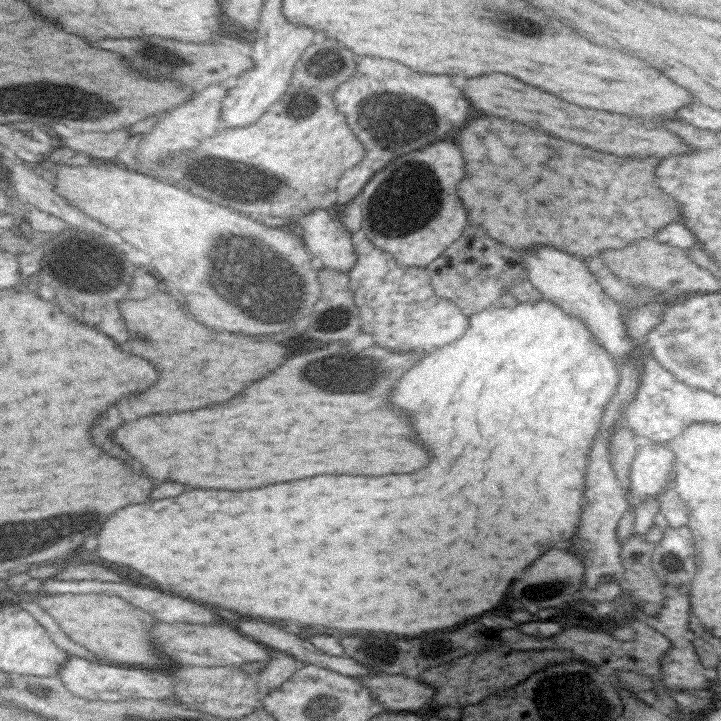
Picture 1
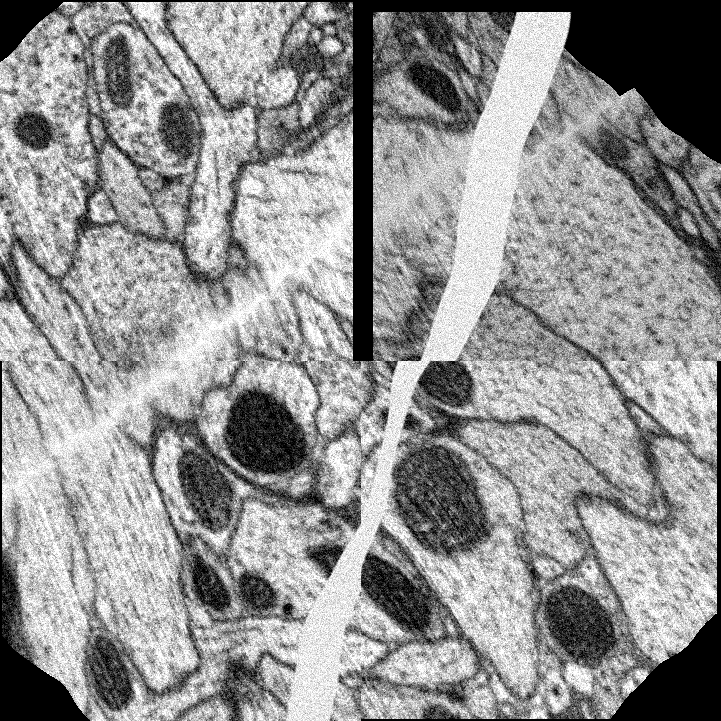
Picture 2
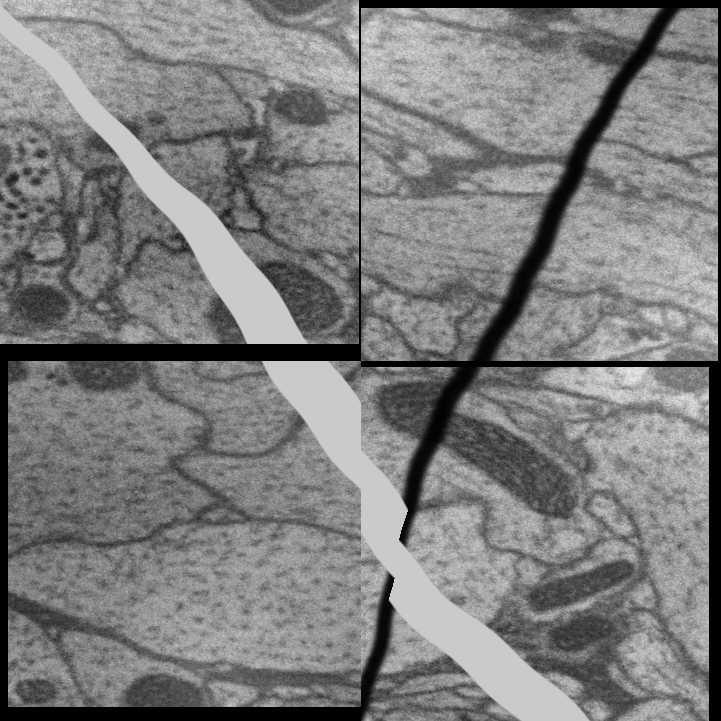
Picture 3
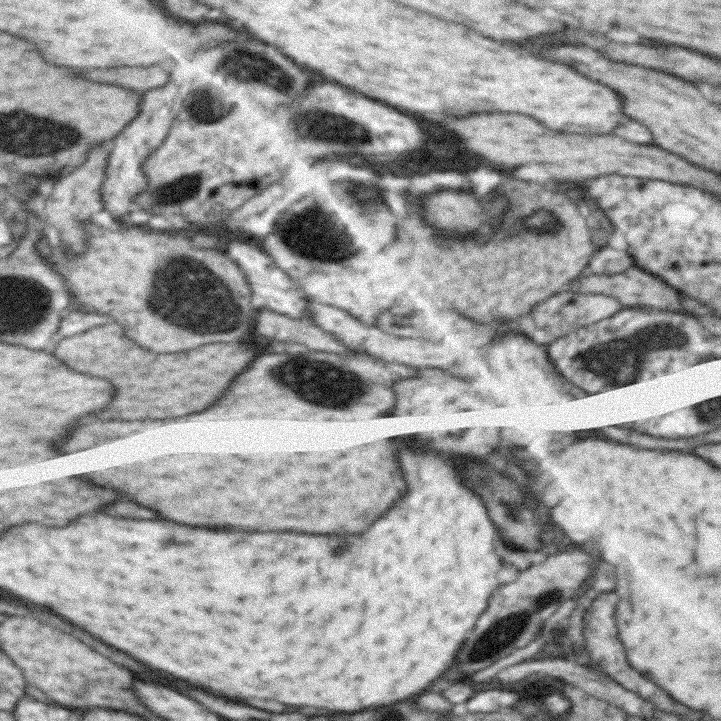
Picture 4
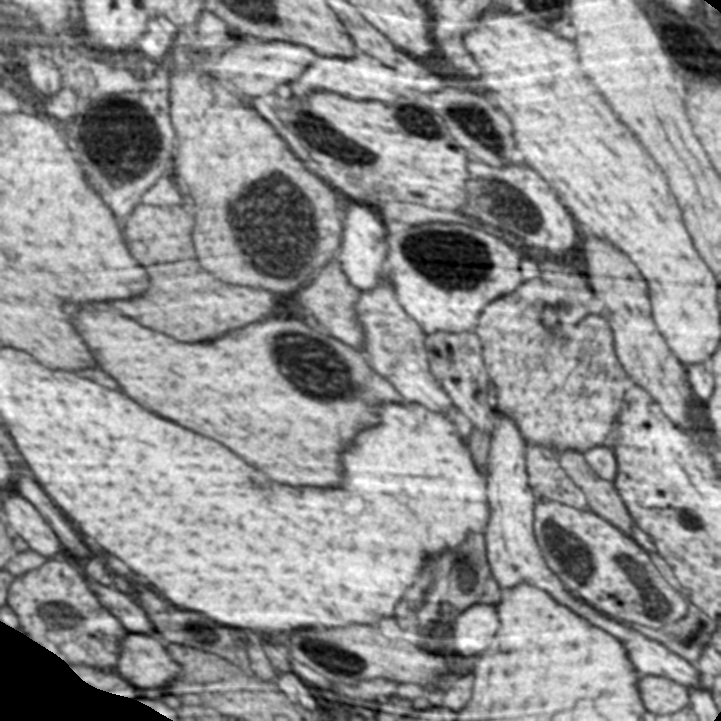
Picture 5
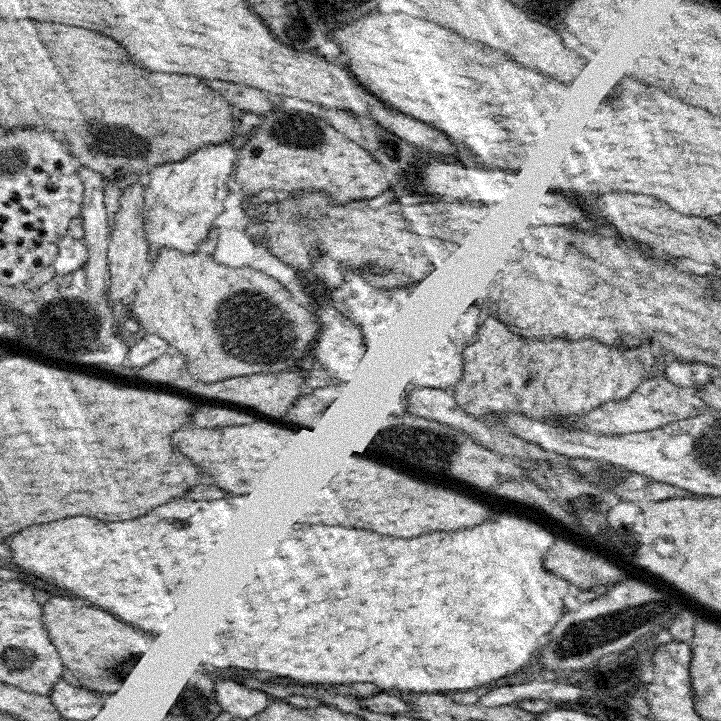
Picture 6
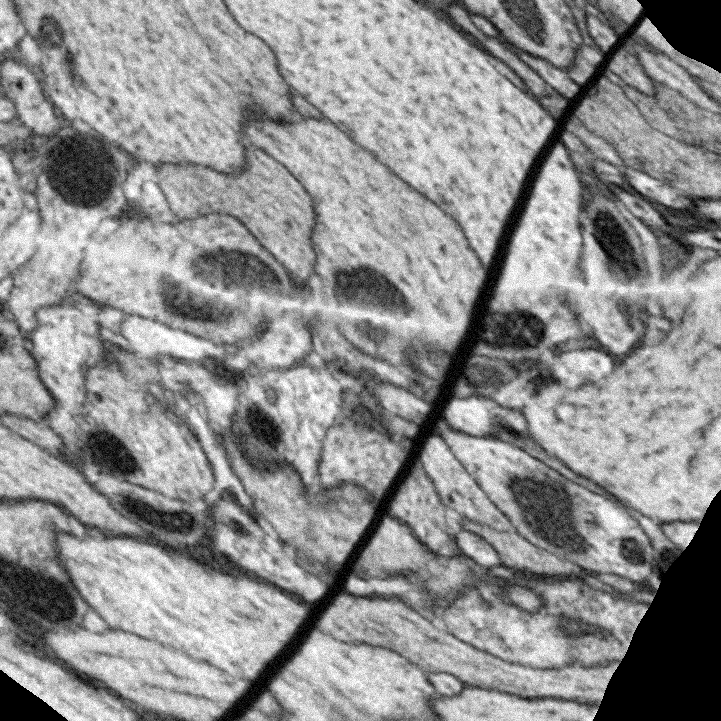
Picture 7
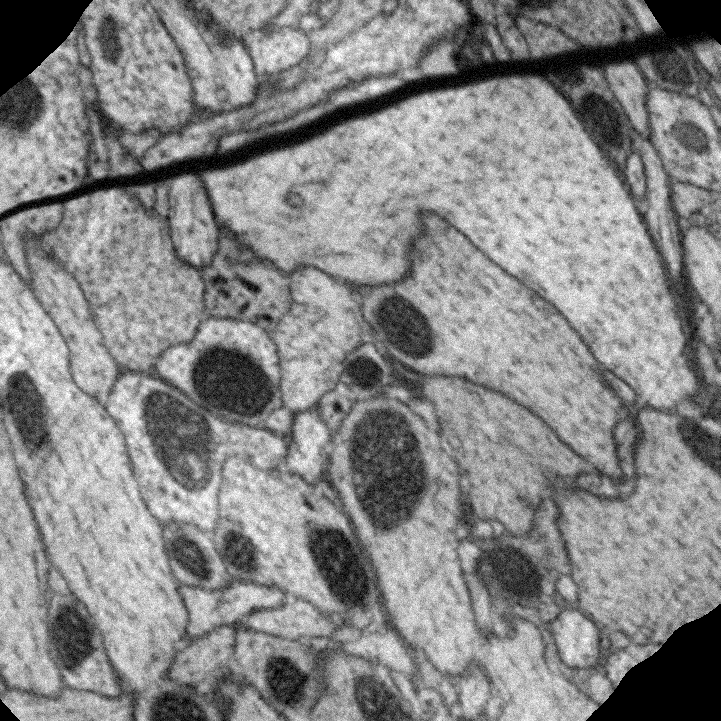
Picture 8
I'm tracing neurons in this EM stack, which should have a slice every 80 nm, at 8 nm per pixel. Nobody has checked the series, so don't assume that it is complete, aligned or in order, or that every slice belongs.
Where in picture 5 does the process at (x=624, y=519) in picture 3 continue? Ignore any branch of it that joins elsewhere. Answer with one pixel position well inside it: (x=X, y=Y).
(x=474, y=629)

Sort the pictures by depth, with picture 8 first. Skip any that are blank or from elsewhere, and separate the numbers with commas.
8, 1, 2, 5, 4, 7, 6, 3

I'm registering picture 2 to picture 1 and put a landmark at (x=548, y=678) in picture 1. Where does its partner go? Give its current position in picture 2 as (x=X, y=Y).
(x=505, y=27)

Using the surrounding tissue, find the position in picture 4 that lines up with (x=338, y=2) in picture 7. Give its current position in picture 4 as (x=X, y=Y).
(x=112, y=618)

